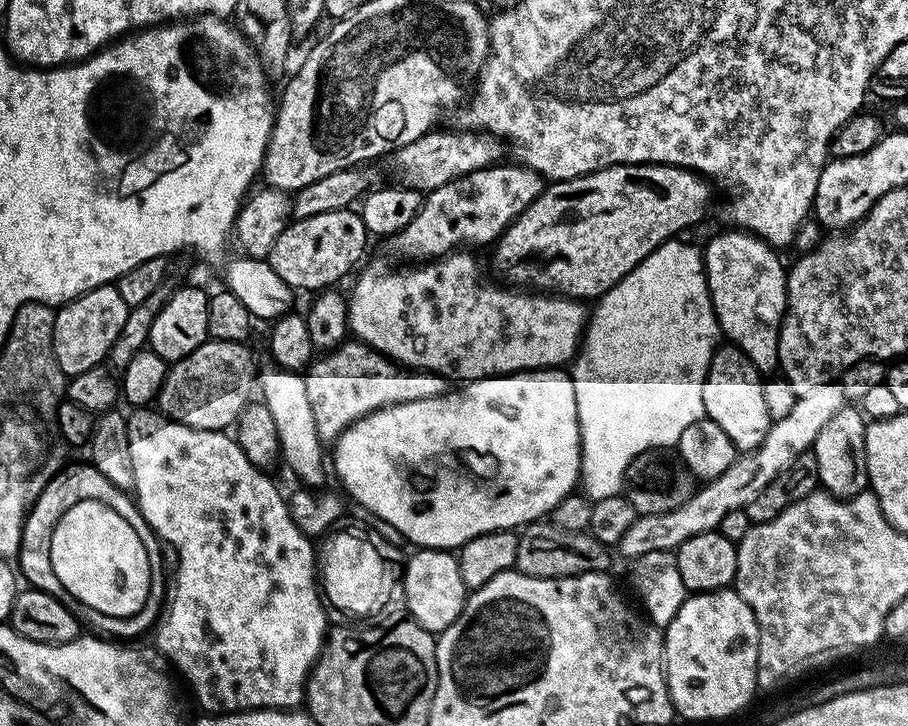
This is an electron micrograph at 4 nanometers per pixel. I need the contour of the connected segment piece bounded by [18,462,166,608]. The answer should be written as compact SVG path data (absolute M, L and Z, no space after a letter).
M83 463L68 464L61 472L54 473L45 482L44 489L37 494L33 504L31 501L30 507L27 509L20 535L19 575L23 579L25 576L31 587L58 598L58 602L62 602L62 606L67 608L72 608L77 601L74 594L67 592L62 586L62 582L58 582L58 574L54 574L54 566L50 562L50 538L54 538L54 526L58 526L58 522L62 522L62 518L66 514L66 510L70 510L70 506L78 506L78 502L87 500L102 502L102 506L110 506L110 510L114 510L114 514L119 514L134 530L134 534L138 534L142 546L146 546L146 554L150 558L150 566L154 570L160 570L160 567L163 566L164 551L166 552L165 545L156 535L156 529L146 522L146 518L140 513L140 505L136 503L135 499L125 489L114 486L114 482L110 482L110 478L106 478L106 474L102 474L102 470L95 468L92 463Z

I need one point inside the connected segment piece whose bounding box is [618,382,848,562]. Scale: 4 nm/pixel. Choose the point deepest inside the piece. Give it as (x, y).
(749, 474)

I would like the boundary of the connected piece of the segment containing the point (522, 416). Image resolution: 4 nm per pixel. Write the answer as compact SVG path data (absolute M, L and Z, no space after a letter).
M541 368L535 372L512 372L509 376L487 376L481 380L469 380L455 392L449 390L443 396L435 396L434 398L422 398L418 402L406 402L405 404L396 404L393 408L383 408L378 412L372 412L369 416L364 416L358 422L351 424L346 431L334 442L336 453L331 453L330 464L336 467L336 476L344 483L344 488L365 508L365 513L382 518L382 522L390 522L390 526L394 526L394 530L398 530L403 534L405 541L409 545L419 546L420 548L438 548L441 550L458 550L466 542L470 542L470 538L478 538L487 532L502 532L505 530L520 530L525 526L539 521L541 518L547 517L554 511L563 500L573 495L574 489L577 487L580 478L580 423L578 422L578 406L574 398L574 382L571 375L567 371L557 370L555 368Z

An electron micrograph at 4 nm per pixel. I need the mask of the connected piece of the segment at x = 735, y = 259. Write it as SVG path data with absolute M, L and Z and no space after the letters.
M727 231L718 233L702 248L712 309L721 333L742 349L761 374L772 374L780 367L778 334L788 305L786 264L776 257L779 256L777 249L751 232Z

